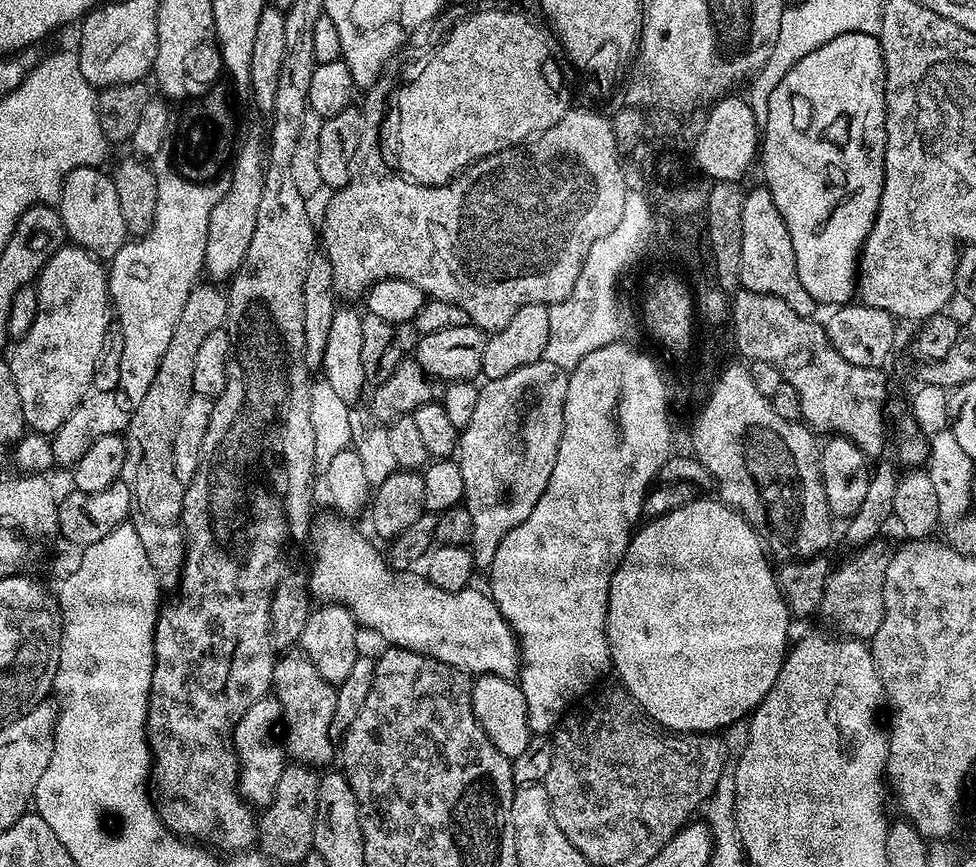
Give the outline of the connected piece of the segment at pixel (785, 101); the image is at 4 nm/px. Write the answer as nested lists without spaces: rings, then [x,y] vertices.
[[[842,34],[826,46],[818,46],[814,54],[806,54],[774,86],[758,160],[764,163],[763,183],[782,214],[782,222],[786,222],[786,230],[790,230],[798,278],[817,305],[849,303],[857,291],[860,250],[872,232],[882,198],[885,150],[884,55],[879,36]]]

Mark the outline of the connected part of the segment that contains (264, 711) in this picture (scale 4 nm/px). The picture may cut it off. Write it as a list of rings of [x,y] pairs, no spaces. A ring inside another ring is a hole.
[[[268,694],[263,700],[256,701],[238,722],[232,740],[239,757],[240,795],[253,809],[269,808],[278,786],[278,778],[282,778],[282,770],[286,767],[286,749],[281,737],[272,727],[281,723],[280,703],[275,695]]]

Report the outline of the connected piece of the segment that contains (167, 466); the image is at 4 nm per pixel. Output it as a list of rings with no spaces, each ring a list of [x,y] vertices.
[[[200,282],[193,287],[186,306],[182,306],[182,318],[178,318],[174,338],[170,338],[170,346],[166,346],[166,354],[162,354],[158,374],[154,374],[154,382],[150,382],[150,390],[146,390],[146,398],[142,398],[142,406],[134,410],[132,422],[126,429],[128,456],[122,480],[132,492],[130,523],[138,530],[146,558],[150,558],[150,566],[154,566],[154,574],[164,590],[179,585],[184,574],[186,547],[184,525],[180,522],[186,486],[178,482],[178,474],[174,474],[174,434],[186,411],[186,402],[194,395],[194,361],[198,349],[206,334],[224,328],[228,319],[227,295],[216,288],[219,287],[212,282]]]

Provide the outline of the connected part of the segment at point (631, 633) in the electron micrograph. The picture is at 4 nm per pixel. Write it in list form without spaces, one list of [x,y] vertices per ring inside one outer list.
[[[719,499],[691,500],[686,506],[678,510],[670,510],[665,516],[649,519],[643,526],[635,529],[632,540],[628,544],[628,553],[622,558],[618,570],[610,582],[608,595],[608,650],[612,654],[611,667],[616,668],[620,675],[619,683],[628,689],[628,693],[640,703],[645,714],[656,721],[661,728],[669,732],[687,734],[699,732],[701,734],[716,734],[719,728],[728,728],[740,719],[755,712],[756,707],[770,694],[776,684],[778,674],[782,670],[786,653],[790,648],[788,640],[788,620],[790,613],[784,595],[780,593],[780,583],[776,581],[774,568],[768,565],[769,553],[764,541],[752,529],[752,525],[734,508]]]

